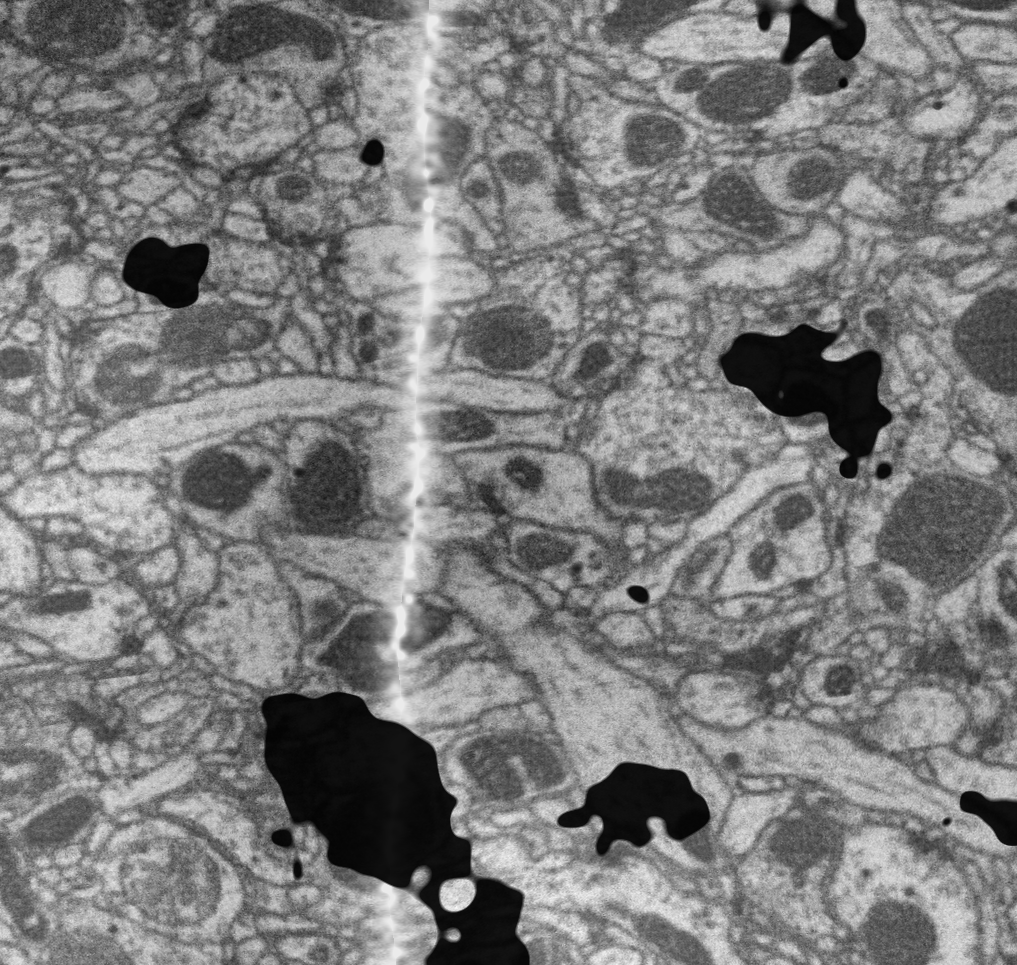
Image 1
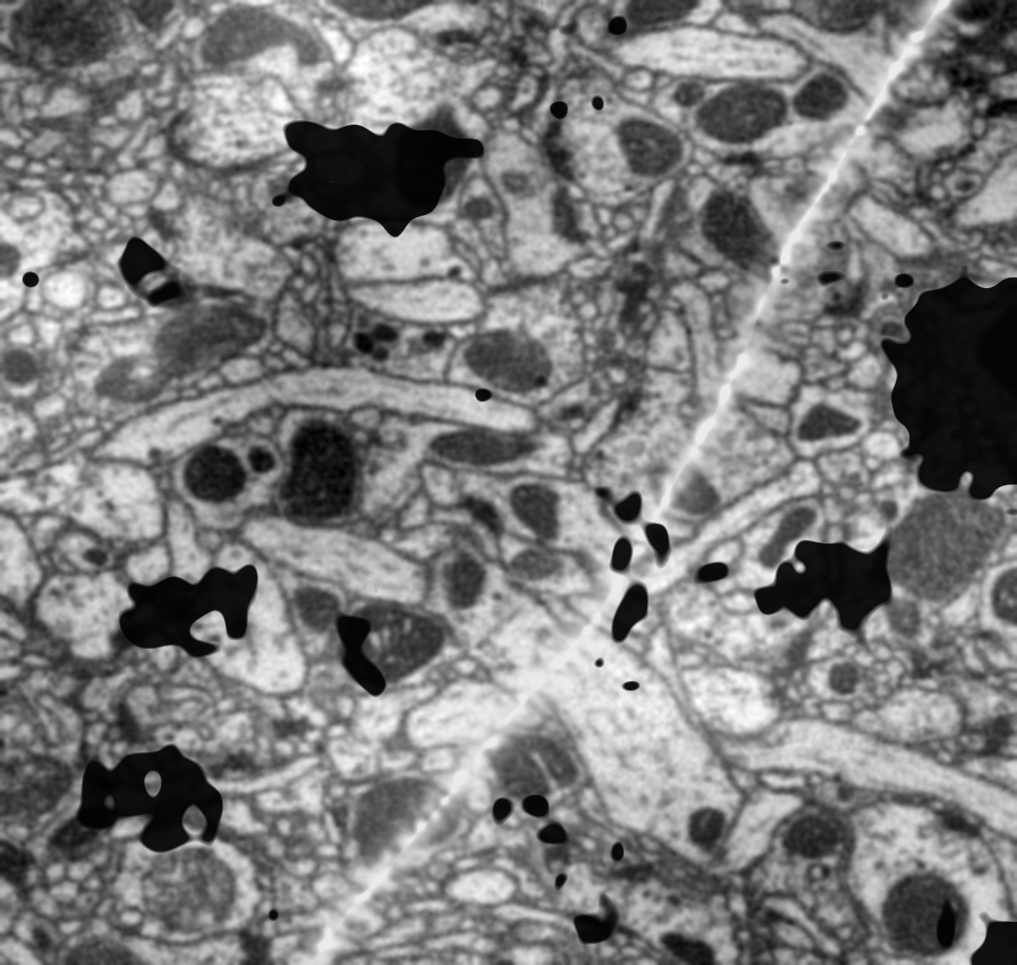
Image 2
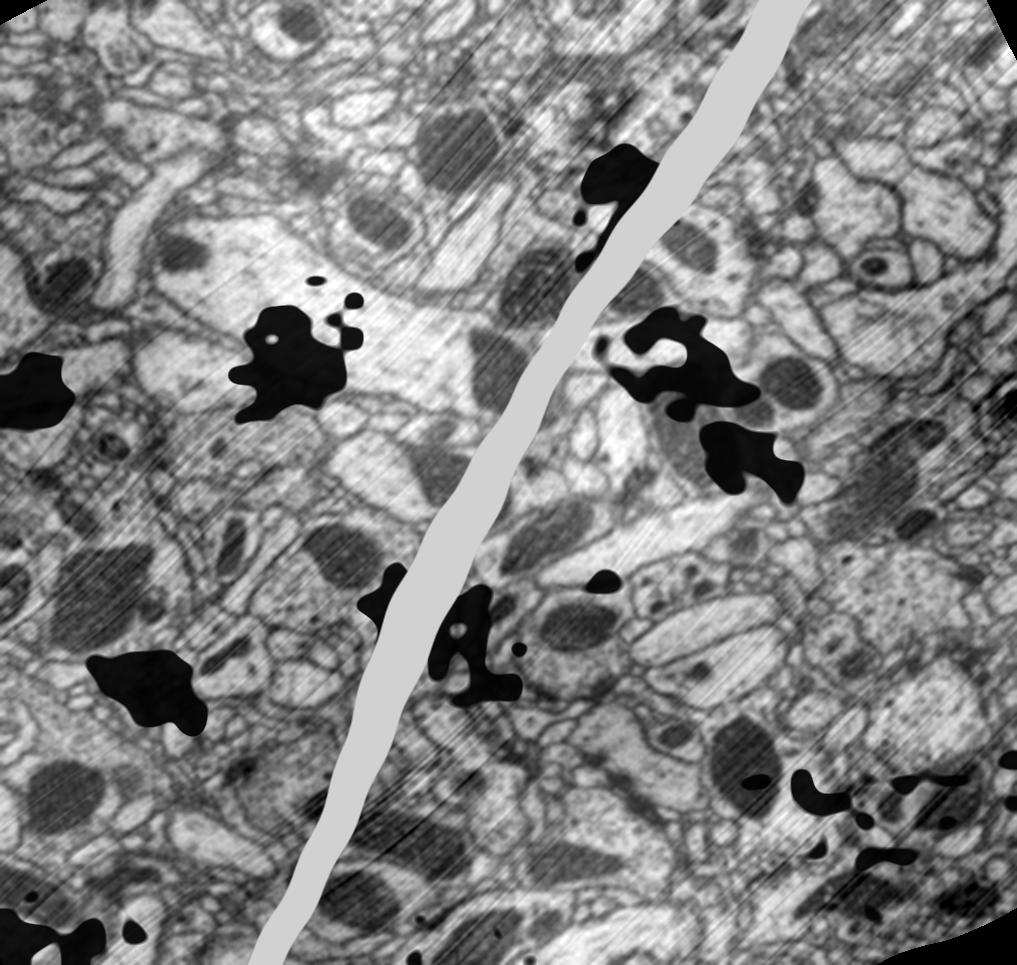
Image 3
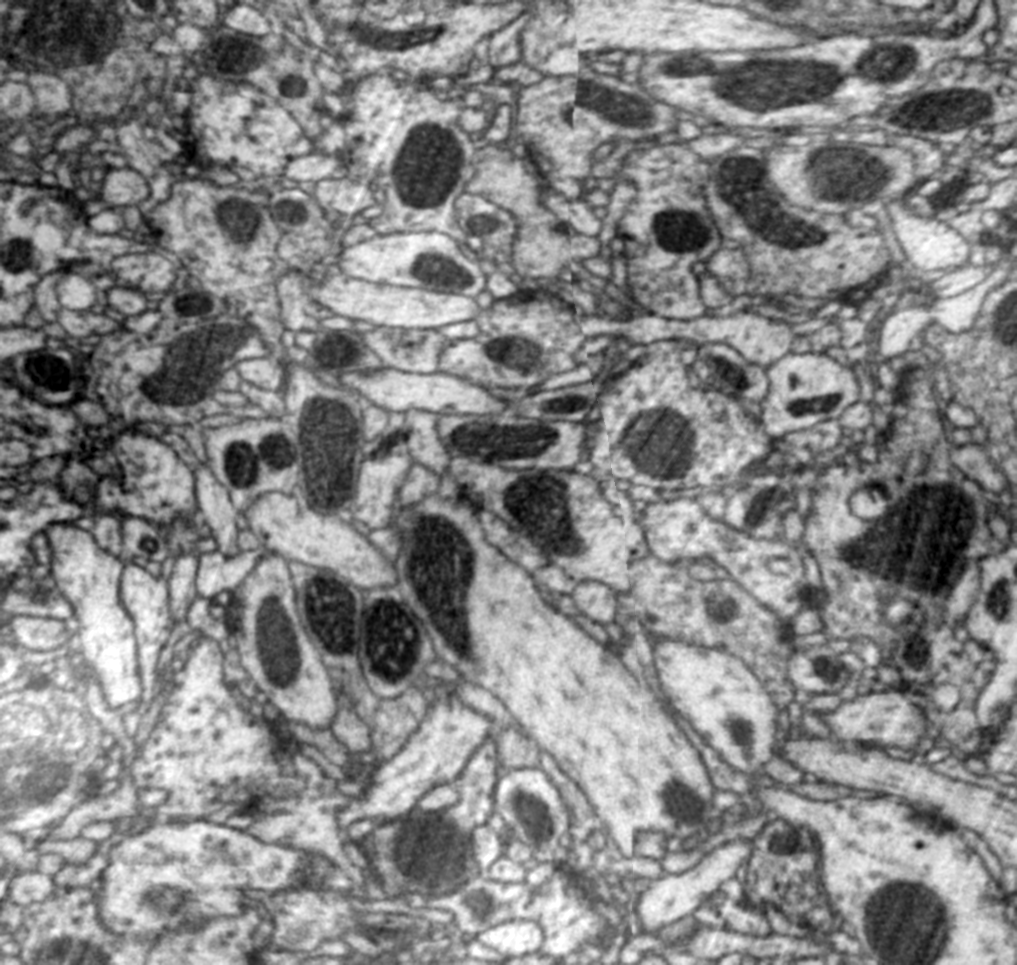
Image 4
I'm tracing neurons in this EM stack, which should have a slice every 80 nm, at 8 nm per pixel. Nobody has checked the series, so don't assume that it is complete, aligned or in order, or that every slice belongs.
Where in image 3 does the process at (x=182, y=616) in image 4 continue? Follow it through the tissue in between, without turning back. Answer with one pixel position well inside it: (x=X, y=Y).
(x=822, y=263)

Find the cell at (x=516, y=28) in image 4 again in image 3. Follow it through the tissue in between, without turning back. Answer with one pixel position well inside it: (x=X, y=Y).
(x=719, y=923)

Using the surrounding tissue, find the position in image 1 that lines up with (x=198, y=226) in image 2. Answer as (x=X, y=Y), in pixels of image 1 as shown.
(x=202, y=225)

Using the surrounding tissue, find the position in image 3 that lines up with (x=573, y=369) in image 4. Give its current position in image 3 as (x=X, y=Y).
(x=525, y=638)

